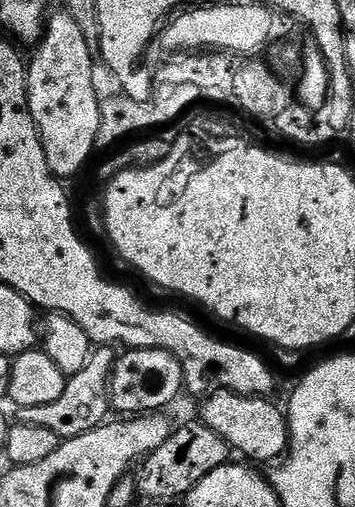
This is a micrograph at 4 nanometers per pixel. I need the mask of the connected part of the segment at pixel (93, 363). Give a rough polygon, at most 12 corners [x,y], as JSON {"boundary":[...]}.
{"boundary":[[93,349],[54,404],[21,406],[19,421],[62,440],[104,425],[117,351]]}

